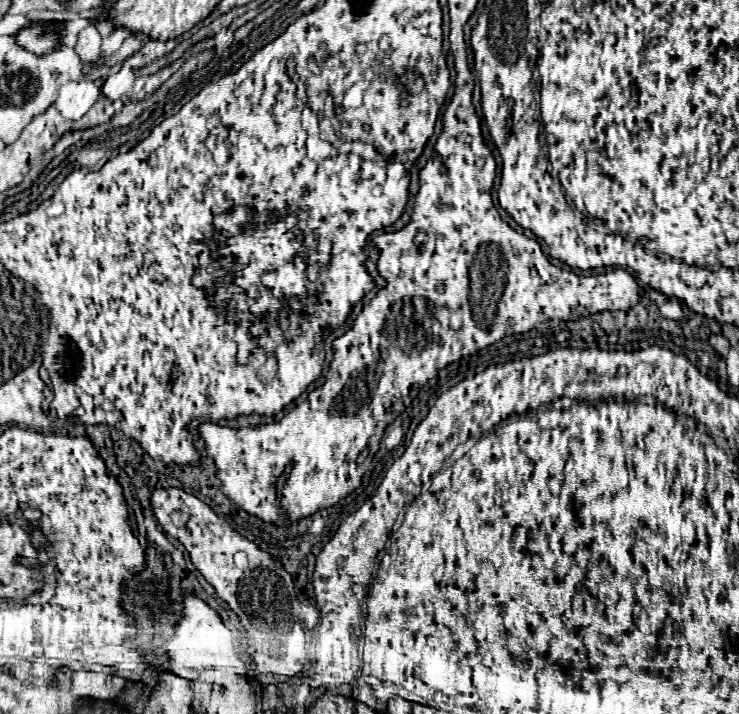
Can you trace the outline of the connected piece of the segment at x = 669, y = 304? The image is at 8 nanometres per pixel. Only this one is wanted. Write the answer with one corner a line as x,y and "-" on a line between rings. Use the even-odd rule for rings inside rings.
669,298
660,308
660,313
664,318
672,320
683,320
683,308
681,302
675,298
-
667,312
667,314
665,314

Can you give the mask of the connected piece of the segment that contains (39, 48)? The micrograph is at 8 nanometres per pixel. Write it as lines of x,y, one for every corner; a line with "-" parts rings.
33,22
29,28
23,28
15,38
17,44
33,54
53,52
59,44
59,28
55,22

